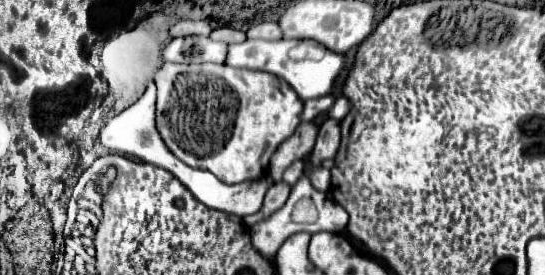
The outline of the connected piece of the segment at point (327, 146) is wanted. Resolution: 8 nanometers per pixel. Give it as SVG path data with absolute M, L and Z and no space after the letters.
M327 120L321 128L319 128L319 136L317 136L317 144L309 156L311 164L321 166L321 160L325 158L333 158L337 148L339 148L339 122L337 120Z

